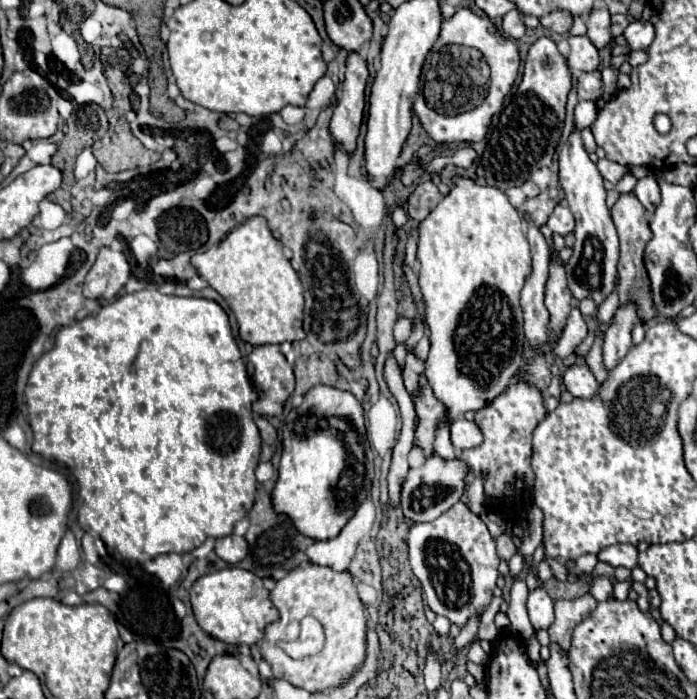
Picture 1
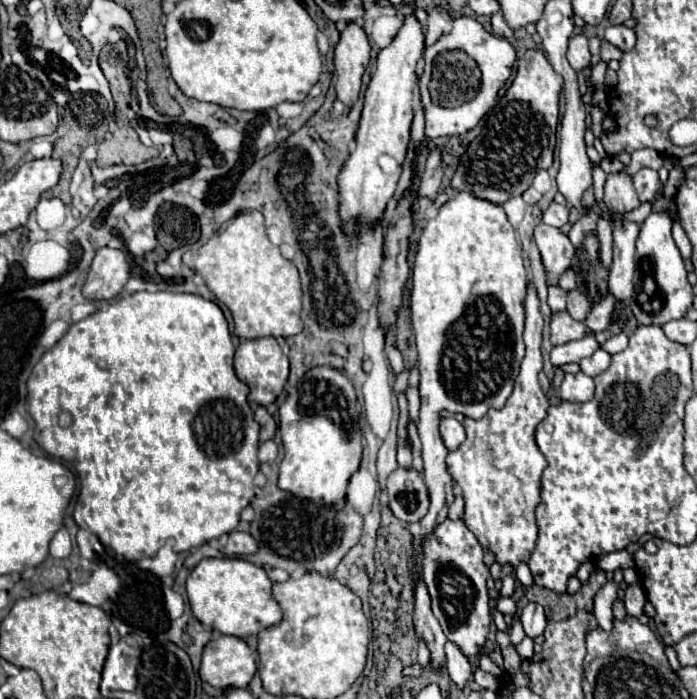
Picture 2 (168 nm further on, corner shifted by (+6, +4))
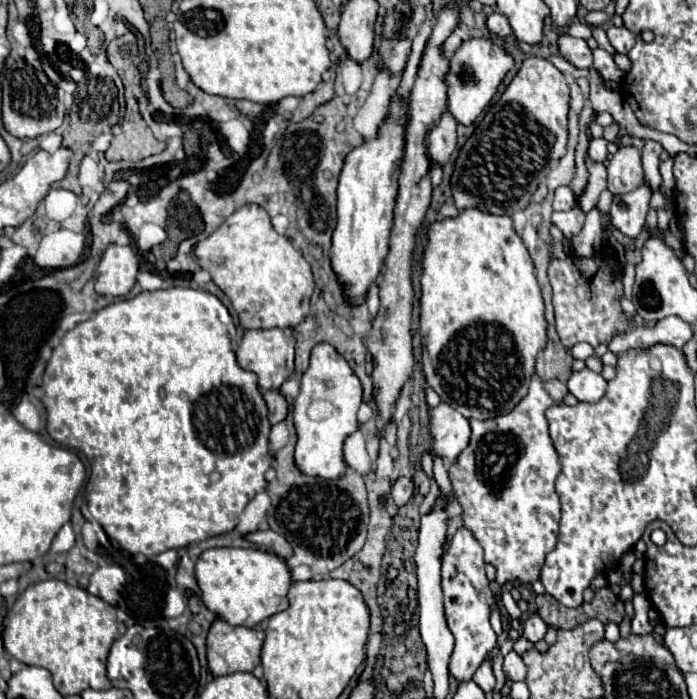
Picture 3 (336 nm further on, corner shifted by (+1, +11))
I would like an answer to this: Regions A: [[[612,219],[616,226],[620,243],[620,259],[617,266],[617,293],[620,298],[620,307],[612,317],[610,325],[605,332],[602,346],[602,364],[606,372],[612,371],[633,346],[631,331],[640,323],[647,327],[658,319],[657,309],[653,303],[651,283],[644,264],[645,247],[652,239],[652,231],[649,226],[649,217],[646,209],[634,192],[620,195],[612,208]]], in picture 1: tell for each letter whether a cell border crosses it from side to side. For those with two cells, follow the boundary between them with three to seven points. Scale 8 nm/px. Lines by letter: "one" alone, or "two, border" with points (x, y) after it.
A: two, border (620, 306), (631, 303), (634, 306), (639, 322)

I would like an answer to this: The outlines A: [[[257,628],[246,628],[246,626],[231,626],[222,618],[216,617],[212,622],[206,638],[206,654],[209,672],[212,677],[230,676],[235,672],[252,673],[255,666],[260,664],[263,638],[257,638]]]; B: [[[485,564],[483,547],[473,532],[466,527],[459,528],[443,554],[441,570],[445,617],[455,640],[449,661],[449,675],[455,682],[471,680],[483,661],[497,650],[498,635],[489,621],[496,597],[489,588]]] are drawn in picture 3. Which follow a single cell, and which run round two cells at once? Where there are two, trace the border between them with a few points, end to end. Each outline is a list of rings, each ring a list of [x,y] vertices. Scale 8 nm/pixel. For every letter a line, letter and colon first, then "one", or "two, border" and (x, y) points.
A: one
B: one

